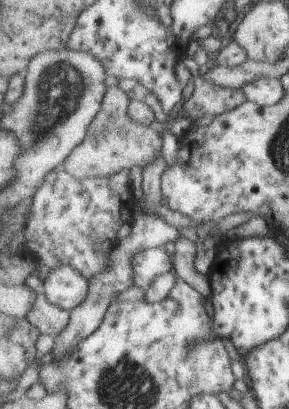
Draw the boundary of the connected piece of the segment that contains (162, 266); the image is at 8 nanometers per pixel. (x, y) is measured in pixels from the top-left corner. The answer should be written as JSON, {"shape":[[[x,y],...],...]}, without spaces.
{"shape":[[[166,247],[146,249],[135,256],[135,286],[146,291],[163,274],[173,270],[172,258]]]}

